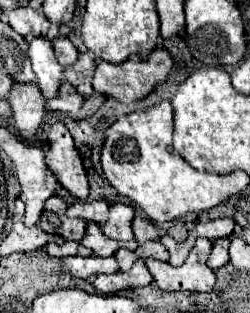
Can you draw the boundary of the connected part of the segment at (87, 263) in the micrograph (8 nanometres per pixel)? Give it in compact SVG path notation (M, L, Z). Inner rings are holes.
M71 256L71 258L63 258L61 264L65 272L83 280L93 280L97 274L115 274L119 270L115 256L109 256L109 258Z

